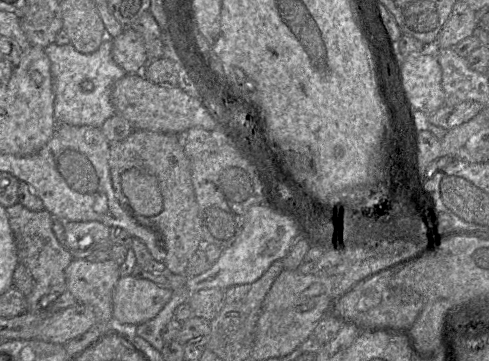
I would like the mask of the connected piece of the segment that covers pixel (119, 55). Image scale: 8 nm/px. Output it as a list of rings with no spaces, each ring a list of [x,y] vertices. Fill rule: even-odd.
[[[130,27],[113,39],[112,57],[127,74],[141,74],[148,64],[144,40]]]

